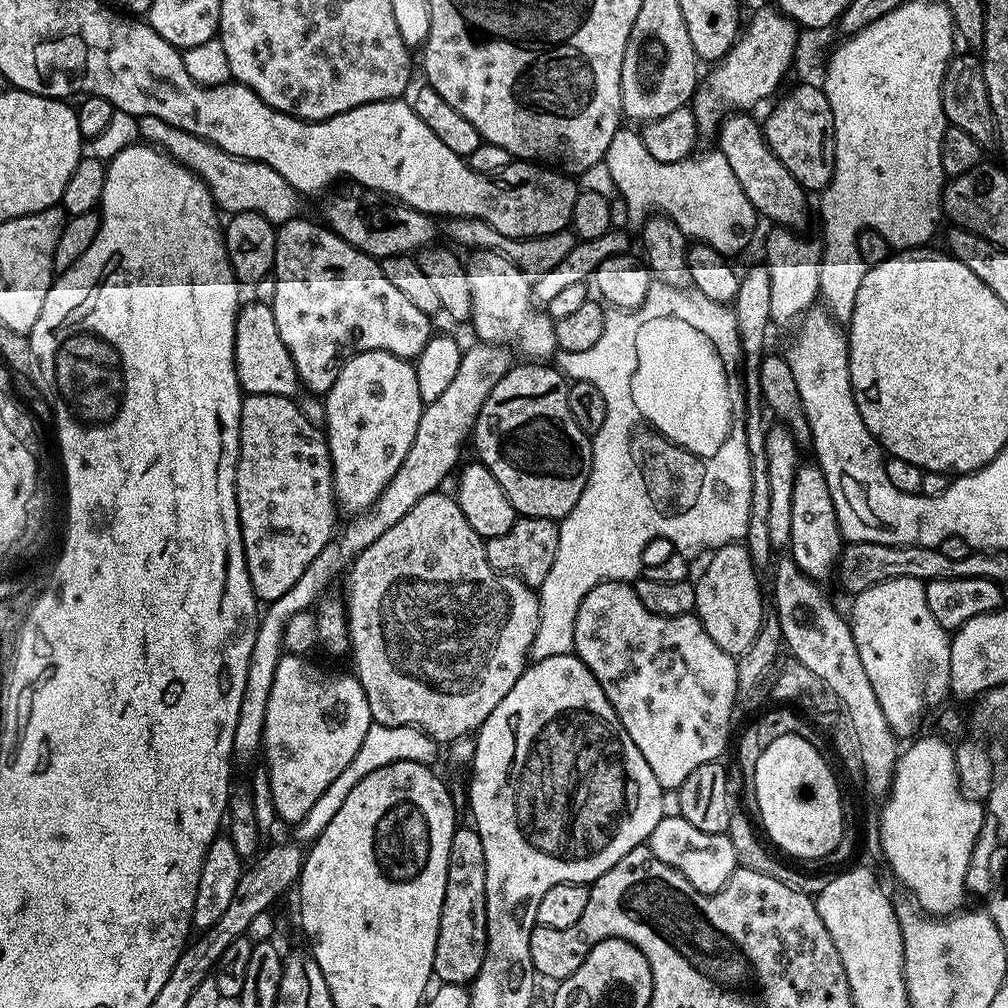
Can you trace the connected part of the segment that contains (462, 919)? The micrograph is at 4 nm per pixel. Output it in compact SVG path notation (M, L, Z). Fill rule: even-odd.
M457 827L450 842L446 894L438 926L432 975L440 984L467 985L478 974L486 954L486 858L475 827Z

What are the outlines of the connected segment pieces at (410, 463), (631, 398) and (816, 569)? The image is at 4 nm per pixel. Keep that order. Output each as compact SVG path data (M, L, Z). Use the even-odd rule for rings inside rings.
M483 342L473 343L464 351L462 363L458 366L457 377L447 386L445 393L436 398L434 403L425 405L422 418L419 419L414 443L402 466L394 474L379 498L365 512L353 515L345 527L339 529L337 536L319 552L303 571L298 582L290 587L282 597L269 603L263 609L254 634L254 650L246 666L246 690L242 690L242 706L238 706L238 726L234 726L234 746L232 759L237 765L251 765L262 752L264 742L264 723L266 722L266 702L270 702L270 686L274 686L274 670L284 651L284 627L294 614L307 612L324 594L324 587L344 569L351 565L362 550L373 545L391 526L414 508L426 494L437 491L450 471L459 465L464 444L471 437L472 428L491 390L513 367L511 351L504 346L493 346Z
M653 282L640 308L613 308L605 311L606 326L604 336L598 338L598 346L590 346L582 354L560 352L558 367L569 381L585 380L598 386L602 398L606 398L606 422L602 422L602 430L591 437L592 469L586 482L586 490L582 490L582 498L578 498L578 506L569 516L559 521L560 537L558 538L558 554L554 554L554 566L550 566L550 574L546 574L546 582L538 589L540 597L540 617L538 630L534 634L534 642L530 653L533 661L546 658L558 658L569 655L574 649L574 622L578 618L578 606L594 586L607 580L623 580L632 582L641 575L642 563L640 555L651 540L669 540L677 553L694 558L699 552L720 548L723 544L743 541L748 529L750 514L750 454L746 442L746 426L744 425L744 389L738 383L738 361L741 359L740 335L736 325L736 313L727 304L719 304L706 294L689 290L684 286Z
M805 463L797 467L794 478L794 503L792 504L792 538L790 555L792 561L806 573L811 580L824 582L827 576L835 573L836 565L842 551L842 537L838 514L834 510L834 502L830 494L830 486L826 482L824 472L815 463Z

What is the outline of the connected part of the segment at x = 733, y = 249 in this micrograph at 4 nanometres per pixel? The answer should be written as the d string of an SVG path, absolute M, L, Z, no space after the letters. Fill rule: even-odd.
M621 126L610 142L602 164L608 167L608 176L616 183L618 196L629 206L632 222L643 221L646 214L659 210L680 227L685 237L709 244L723 256L735 258L756 232L756 207L746 198L746 190L738 186L730 162L726 162L719 150L706 153L701 160L696 159L689 158L680 164L658 162L658 158L646 151L639 131L631 132L628 126Z

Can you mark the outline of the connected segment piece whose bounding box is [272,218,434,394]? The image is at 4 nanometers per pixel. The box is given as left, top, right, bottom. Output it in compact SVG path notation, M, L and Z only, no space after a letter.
M304 219L287 220L279 225L274 265L276 289L272 303L278 334L282 334L282 342L294 362L294 370L301 385L312 391L309 393L326 394L334 386L346 354L389 352L403 360L415 361L426 342L434 335L433 317L412 305L402 295L402 290L398 290L398 286L393 286L386 274L382 274L379 263L373 257L350 246L323 223L311 224Z

